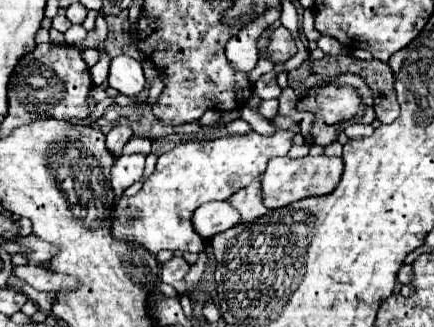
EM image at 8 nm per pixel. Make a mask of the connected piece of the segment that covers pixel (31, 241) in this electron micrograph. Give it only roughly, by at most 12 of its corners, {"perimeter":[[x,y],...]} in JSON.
{"perimeter":[[35,235],[21,237],[19,245],[33,253],[31,265],[57,255],[57,245],[43,243]]}

